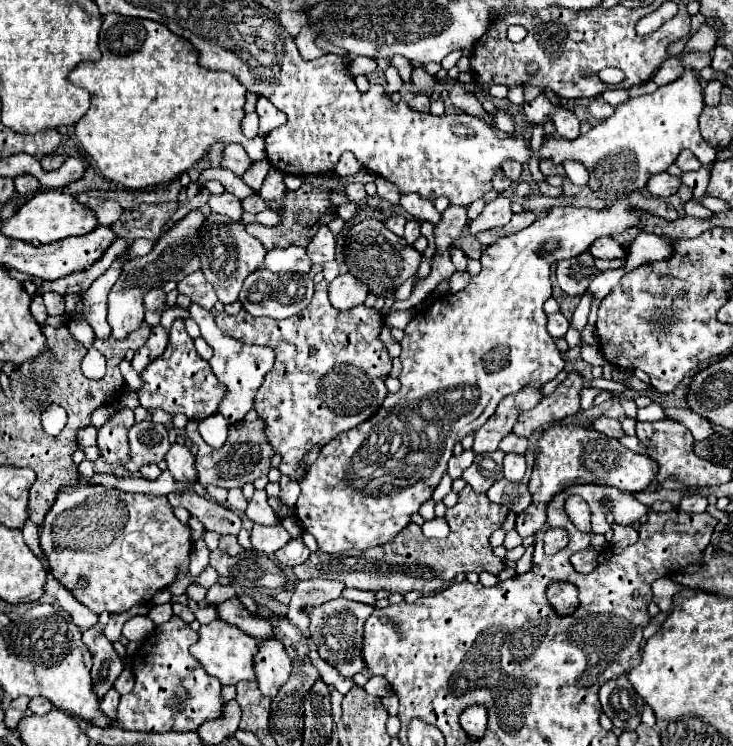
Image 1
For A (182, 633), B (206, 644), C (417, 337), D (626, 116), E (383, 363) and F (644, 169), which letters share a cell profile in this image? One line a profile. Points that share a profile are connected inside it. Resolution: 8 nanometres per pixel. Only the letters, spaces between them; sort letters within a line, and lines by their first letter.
A
B
C
D F
E

